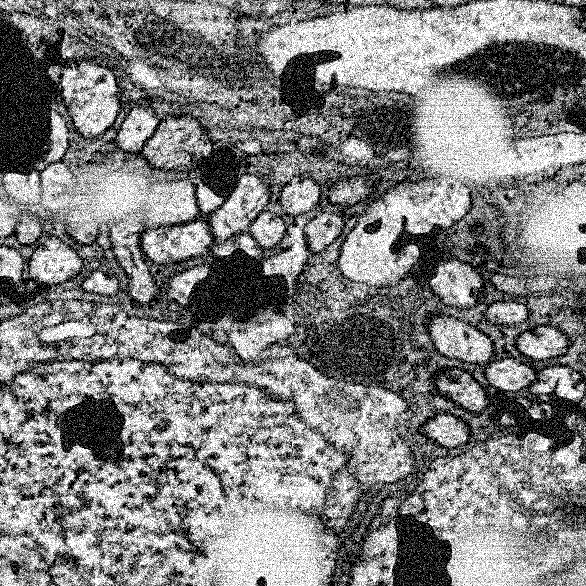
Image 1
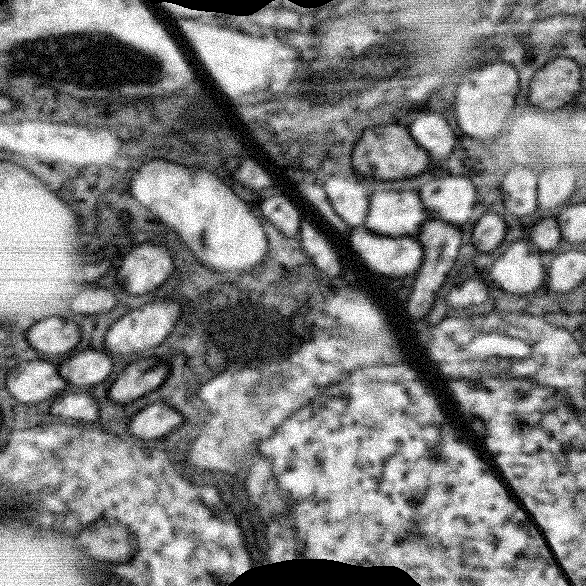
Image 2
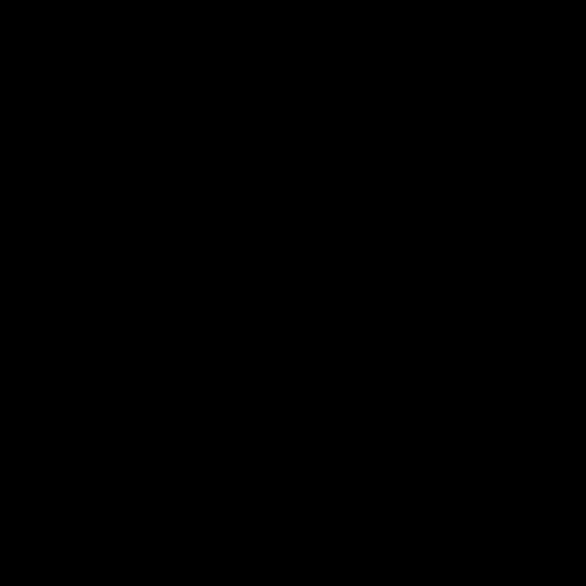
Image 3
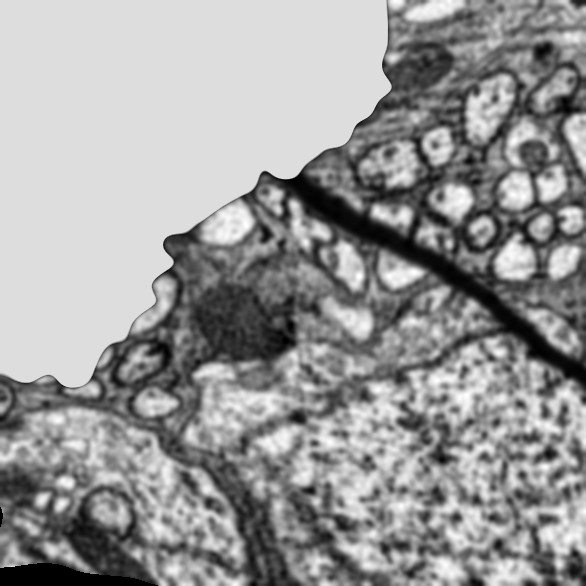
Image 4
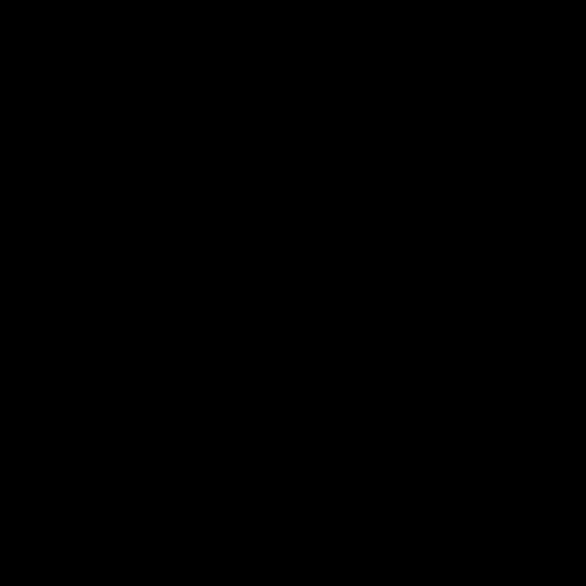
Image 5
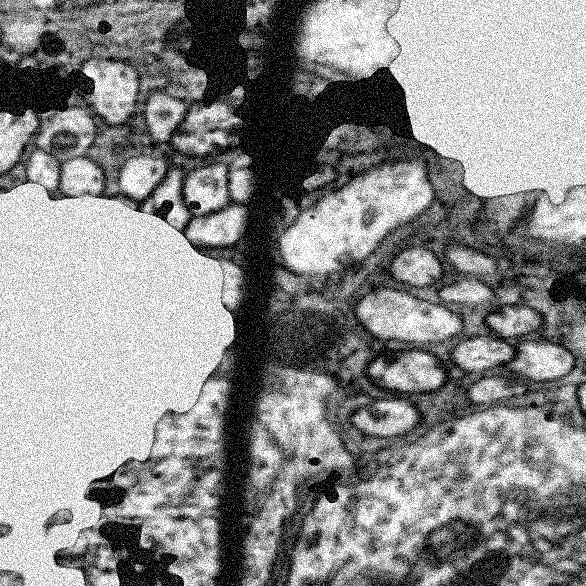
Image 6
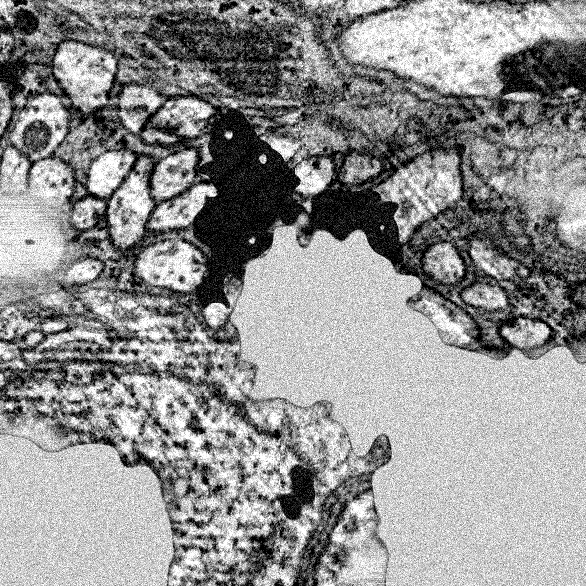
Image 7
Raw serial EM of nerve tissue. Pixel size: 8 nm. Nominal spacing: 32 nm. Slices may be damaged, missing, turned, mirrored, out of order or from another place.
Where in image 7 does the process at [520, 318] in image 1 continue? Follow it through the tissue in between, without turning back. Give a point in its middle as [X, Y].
[487, 297]

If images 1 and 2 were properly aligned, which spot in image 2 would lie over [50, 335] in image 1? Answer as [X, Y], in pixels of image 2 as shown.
[516, 349]

